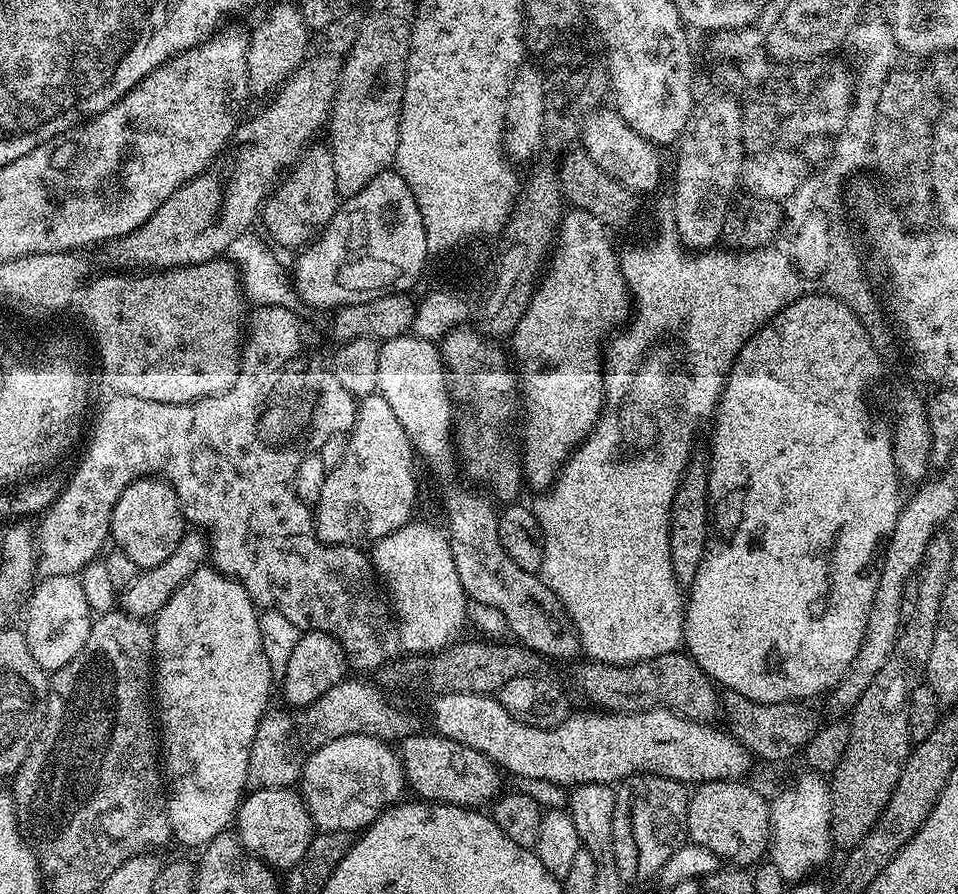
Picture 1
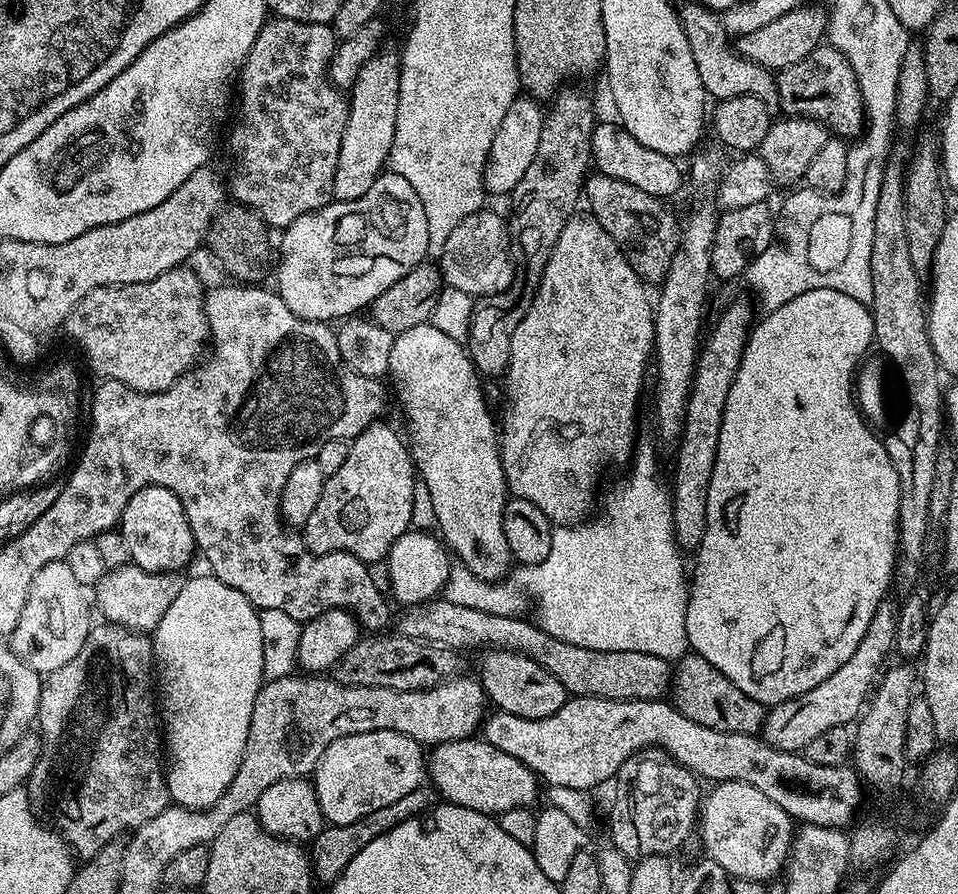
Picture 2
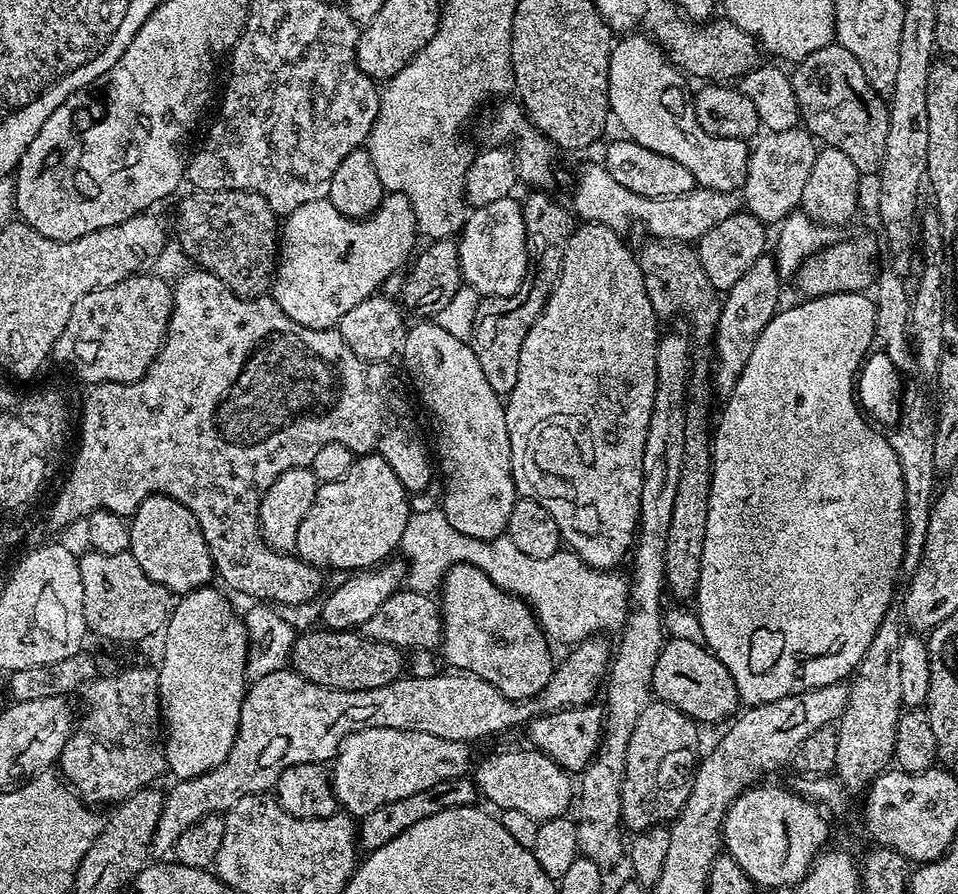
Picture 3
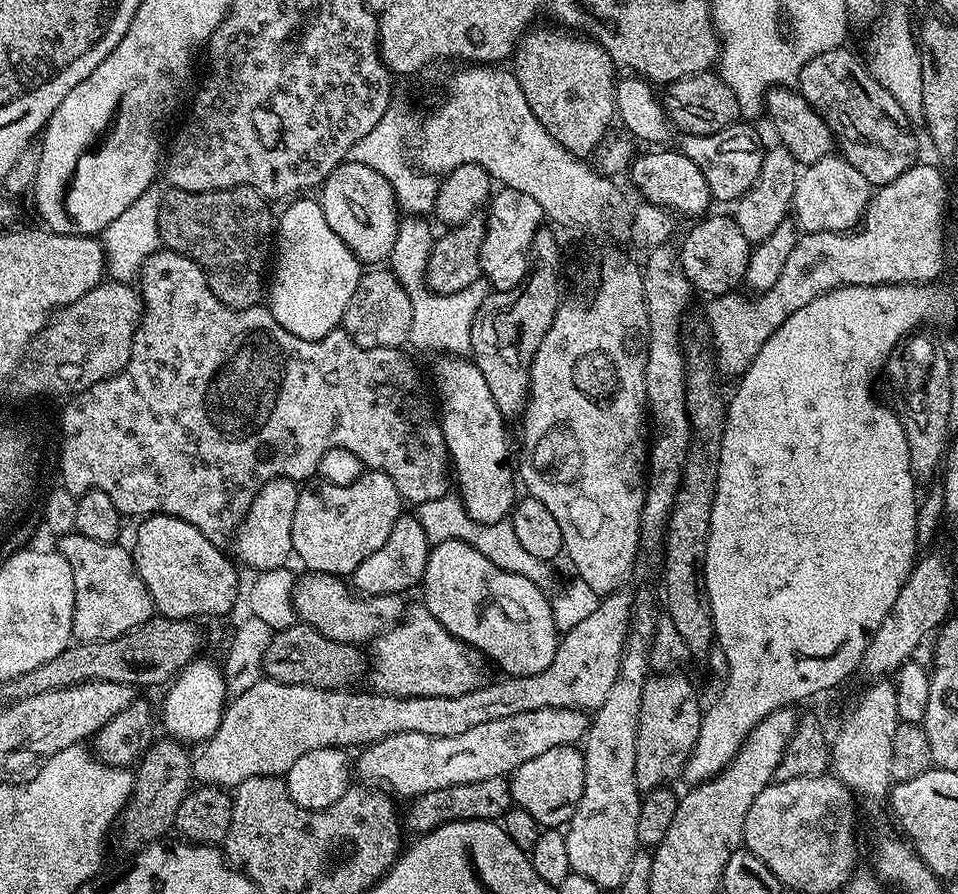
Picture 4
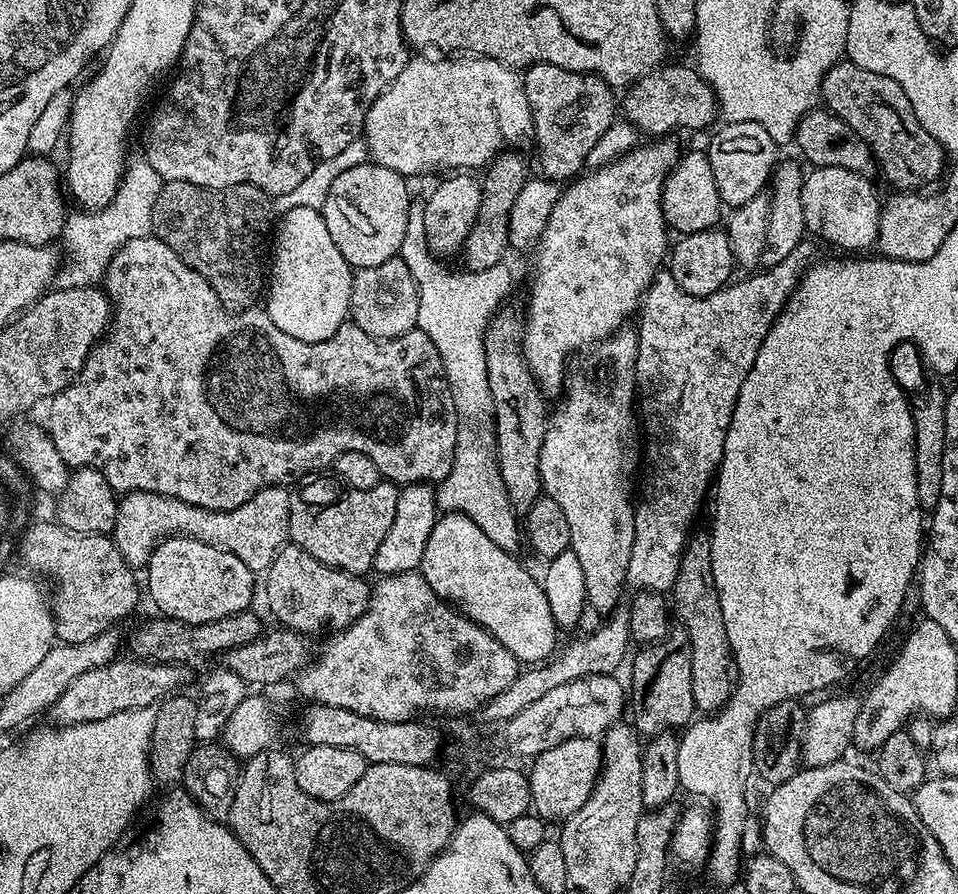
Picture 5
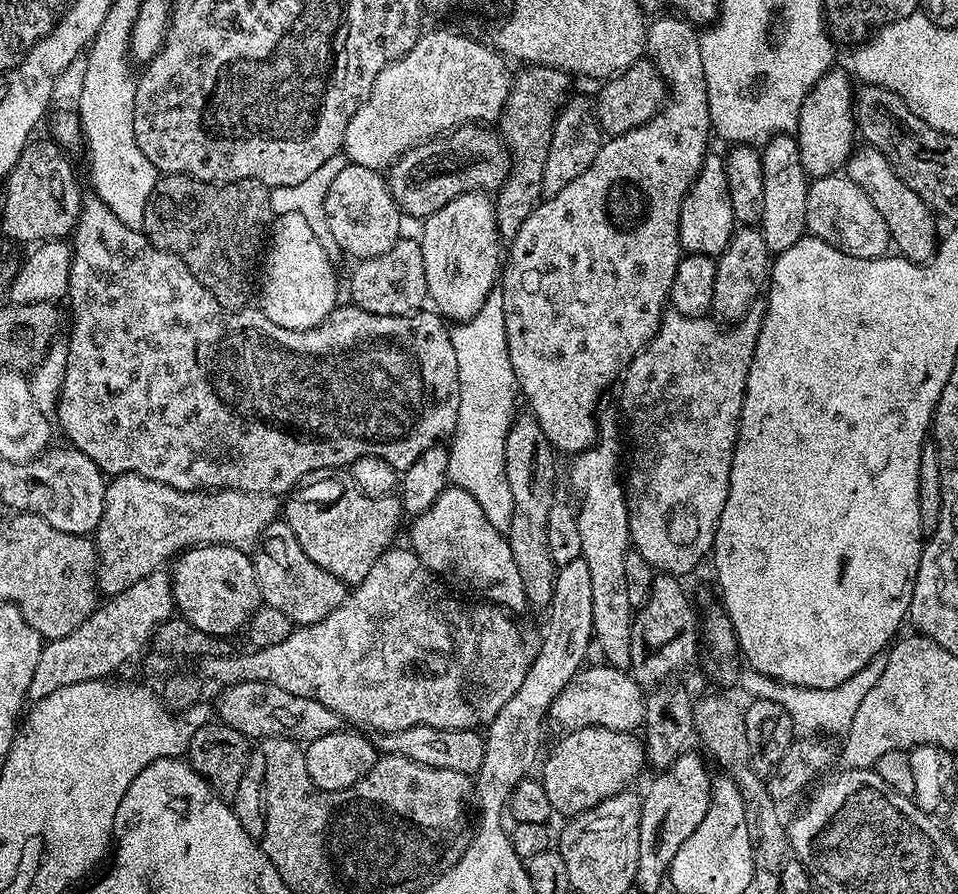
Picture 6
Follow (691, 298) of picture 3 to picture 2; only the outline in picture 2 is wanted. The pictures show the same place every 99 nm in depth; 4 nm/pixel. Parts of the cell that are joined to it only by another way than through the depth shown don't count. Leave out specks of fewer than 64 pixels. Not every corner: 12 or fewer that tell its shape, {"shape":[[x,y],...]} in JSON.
{"shape":[[592,174],[587,211],[645,282],[663,282],[681,221],[659,196]]}

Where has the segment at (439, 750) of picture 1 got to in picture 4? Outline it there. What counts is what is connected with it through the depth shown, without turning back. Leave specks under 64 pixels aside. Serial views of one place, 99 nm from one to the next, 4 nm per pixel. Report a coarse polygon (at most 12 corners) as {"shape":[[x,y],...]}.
{"shape":[[554,746],[511,773],[512,802],[563,829],[585,782],[583,751]]}

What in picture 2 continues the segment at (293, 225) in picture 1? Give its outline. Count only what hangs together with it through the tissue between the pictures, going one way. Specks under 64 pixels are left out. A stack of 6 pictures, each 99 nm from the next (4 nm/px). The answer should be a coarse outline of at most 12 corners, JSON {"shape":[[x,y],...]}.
{"shape":[[269,19],[238,77],[233,201],[331,204],[349,97],[331,24]]}

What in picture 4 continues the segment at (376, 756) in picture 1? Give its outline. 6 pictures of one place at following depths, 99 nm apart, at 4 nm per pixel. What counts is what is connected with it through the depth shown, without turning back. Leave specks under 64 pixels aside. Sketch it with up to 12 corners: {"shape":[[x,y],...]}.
{"shape":[[543,708],[438,738],[390,734],[354,772],[397,797],[507,777],[583,741],[589,717]]}

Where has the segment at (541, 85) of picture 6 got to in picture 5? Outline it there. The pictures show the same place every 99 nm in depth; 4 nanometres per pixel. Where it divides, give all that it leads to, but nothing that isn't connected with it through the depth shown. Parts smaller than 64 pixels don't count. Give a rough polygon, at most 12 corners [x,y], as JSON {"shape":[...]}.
{"shape":[[501,151],[483,173],[478,214],[462,249],[469,272],[509,251],[527,162]]}

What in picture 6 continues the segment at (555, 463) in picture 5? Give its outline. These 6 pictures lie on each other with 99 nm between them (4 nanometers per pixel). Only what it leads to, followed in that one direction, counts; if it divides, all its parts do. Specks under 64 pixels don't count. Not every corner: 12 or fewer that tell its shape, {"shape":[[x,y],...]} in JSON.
{"shape":[[601,411],[575,453],[578,534],[594,585],[595,647],[631,669],[622,432]]}

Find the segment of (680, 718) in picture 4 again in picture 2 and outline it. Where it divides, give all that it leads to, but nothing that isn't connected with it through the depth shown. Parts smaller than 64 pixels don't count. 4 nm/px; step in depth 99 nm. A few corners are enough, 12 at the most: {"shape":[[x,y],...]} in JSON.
{"shape":[[661,748],[616,772],[610,843],[632,862],[668,856],[702,805]]}

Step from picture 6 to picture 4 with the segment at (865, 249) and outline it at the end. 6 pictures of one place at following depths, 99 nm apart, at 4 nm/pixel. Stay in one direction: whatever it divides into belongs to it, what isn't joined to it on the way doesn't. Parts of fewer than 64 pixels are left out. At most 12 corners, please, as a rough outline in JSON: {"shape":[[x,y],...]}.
{"shape":[[839,154],[797,175],[804,232],[850,232],[870,186]]}

